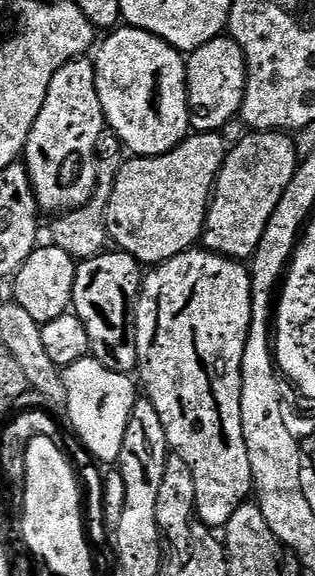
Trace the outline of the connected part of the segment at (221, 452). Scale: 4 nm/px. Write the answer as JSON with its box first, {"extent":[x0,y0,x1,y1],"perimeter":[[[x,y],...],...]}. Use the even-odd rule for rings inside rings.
{"extent":[135,248,253,528],"perimeter":[[[192,248],[150,267],[144,273],[143,287],[135,305],[135,339],[137,340],[137,371],[142,393],[157,408],[157,416],[161,416],[161,424],[165,424],[165,436],[172,454],[179,454],[185,464],[189,464],[189,472],[193,472],[193,480],[197,484],[195,512],[198,521],[207,528],[226,527],[227,521],[237,508],[246,503],[253,494],[250,460],[252,454],[246,451],[245,437],[241,426],[241,390],[242,390],[242,357],[247,351],[247,337],[251,334],[251,317],[253,316],[253,292],[251,291],[251,271],[242,261],[226,258],[224,254],[212,254],[209,250]]]}

